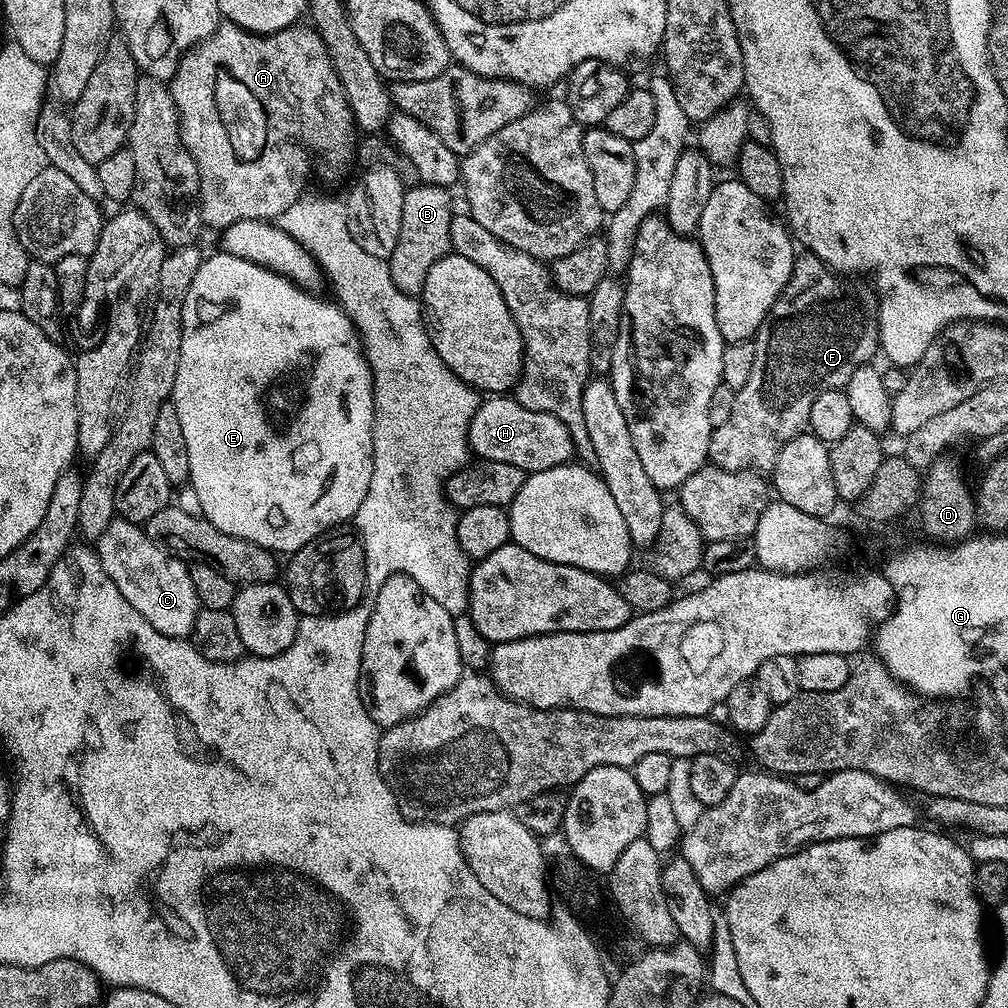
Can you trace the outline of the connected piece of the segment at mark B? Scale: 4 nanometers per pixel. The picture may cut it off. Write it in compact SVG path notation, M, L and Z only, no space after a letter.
M421 183L415 187L409 187L402 198L402 230L398 230L398 243L394 245L394 254L390 254L387 261L394 286L398 286L402 294L419 297L434 262L452 252L450 222L454 209L453 193L449 189Z

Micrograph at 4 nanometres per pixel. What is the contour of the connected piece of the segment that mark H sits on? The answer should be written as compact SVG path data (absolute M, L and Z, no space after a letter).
M492 394L481 399L468 427L468 446L473 457L490 462L508 462L525 472L541 472L562 466L573 459L570 430L554 414L526 410L511 395Z

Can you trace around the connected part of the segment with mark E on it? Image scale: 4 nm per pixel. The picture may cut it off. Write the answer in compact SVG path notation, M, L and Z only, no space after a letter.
M216 250L202 266L198 266L196 280L186 290L186 302L182 302L182 350L178 358L178 374L174 378L171 403L178 410L182 421L182 434L186 438L186 454L190 458L188 479L194 494L202 501L202 516L222 534L234 534L234 538L246 538L274 554L291 554L312 540L331 533L339 524L355 517L366 490L370 490L372 473L372 427L374 426L374 394L372 371L364 356L364 343L343 308L331 299L319 300L316 294L300 288L293 280L272 272L269 268L234 258L234 254Z

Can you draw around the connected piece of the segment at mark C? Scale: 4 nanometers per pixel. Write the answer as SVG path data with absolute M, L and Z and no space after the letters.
M119 518L112 520L110 526L100 535L96 541L96 553L99 561L102 562L102 570L110 574L110 582L118 586L122 598L150 622L162 634L177 638L188 638L192 635L192 627L196 621L197 614L202 611L198 594L194 594L194 582L190 582L188 573L189 565L179 556L173 556L167 548L161 548L145 534L143 527L129 520Z

